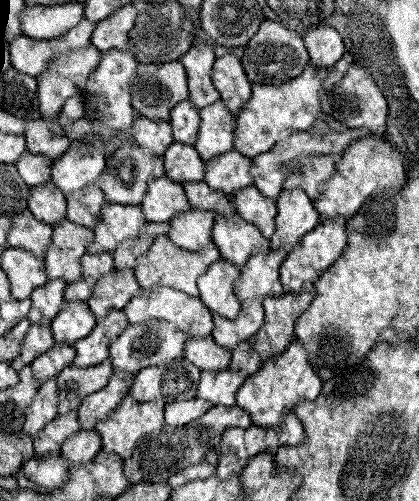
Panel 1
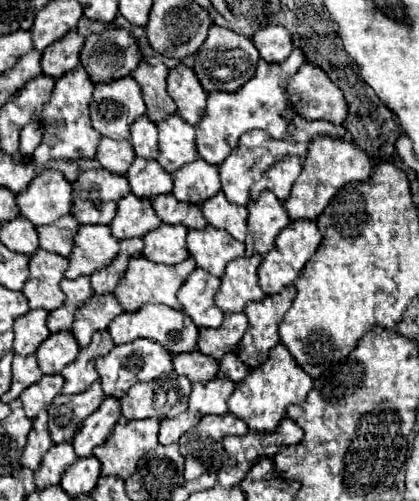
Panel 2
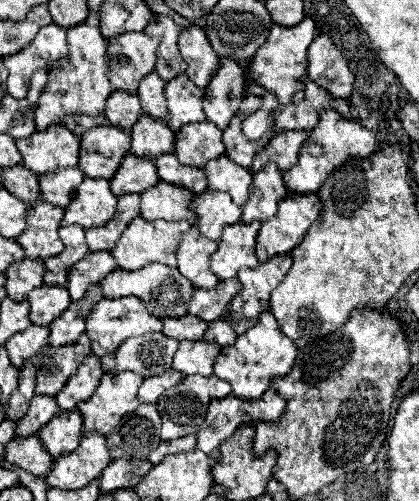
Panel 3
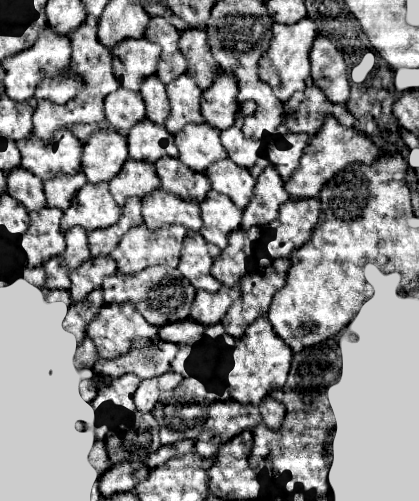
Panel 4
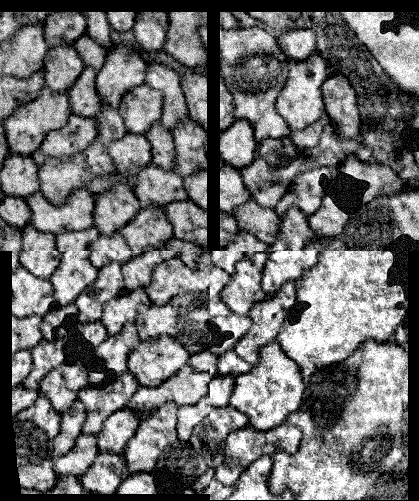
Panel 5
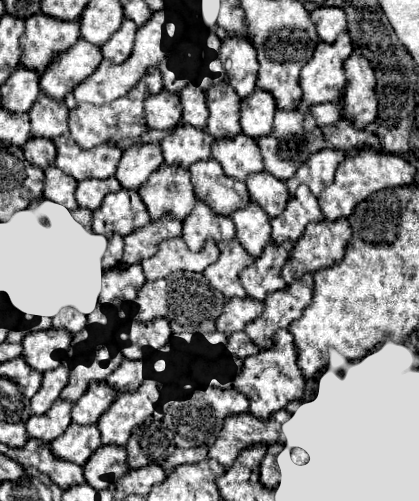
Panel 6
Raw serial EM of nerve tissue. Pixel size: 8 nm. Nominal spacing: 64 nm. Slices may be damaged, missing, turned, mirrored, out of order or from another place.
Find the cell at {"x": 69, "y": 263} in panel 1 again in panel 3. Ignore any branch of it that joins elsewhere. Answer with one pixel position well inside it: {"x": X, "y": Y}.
{"x": 40, "y": 240}

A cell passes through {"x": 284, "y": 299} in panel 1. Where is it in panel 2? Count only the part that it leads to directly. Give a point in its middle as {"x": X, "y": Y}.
{"x": 265, "y": 316}

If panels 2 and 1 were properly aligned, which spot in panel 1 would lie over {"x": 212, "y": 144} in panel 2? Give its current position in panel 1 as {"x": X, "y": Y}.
{"x": 250, "y": 138}

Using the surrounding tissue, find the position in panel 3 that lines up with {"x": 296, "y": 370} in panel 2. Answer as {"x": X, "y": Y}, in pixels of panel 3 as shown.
{"x": 284, "y": 335}

